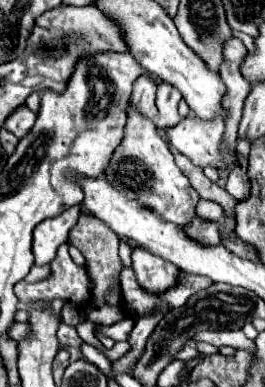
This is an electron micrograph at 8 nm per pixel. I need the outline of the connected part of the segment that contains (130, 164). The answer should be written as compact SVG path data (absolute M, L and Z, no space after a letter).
M131 102L127 106L123 144L115 148L103 178L107 178L113 188L119 188L119 192L123 192L127 198L143 204L145 208L151 208L173 224L187 224L191 216L195 216L195 204L199 200L197 192L191 188L183 172L179 172L169 144L157 130L155 122L147 120Z

